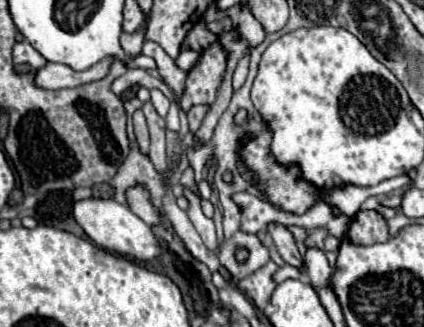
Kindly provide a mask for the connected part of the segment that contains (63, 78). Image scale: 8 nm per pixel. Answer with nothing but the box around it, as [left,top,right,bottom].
[34,57,112,89]

